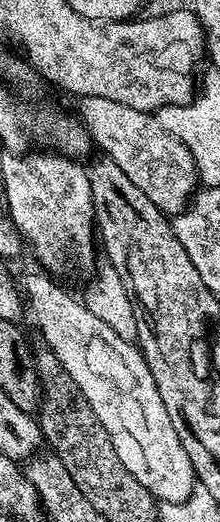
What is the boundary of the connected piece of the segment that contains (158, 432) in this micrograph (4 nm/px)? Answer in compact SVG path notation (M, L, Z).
M37 271L38 273L30 273L26 278L20 281L20 289L24 294L24 309L34 320L39 331L42 332L42 337L47 348L56 355L56 359L60 359L60 367L64 367L64 371L68 371L68 375L72 375L72 383L76 383L76 387L84 395L84 399L88 399L88 407L92 407L92 411L96 415L96 419L100 419L100 423L104 427L104 431L108 431L108 439L112 439L112 447L116 447L116 455L120 455L120 463L124 463L124 467L132 475L134 479L142 487L155 497L155 500L163 503L170 502L178 504L186 501L193 492L197 477L188 453L180 443L180 439L176 435L176 427L172 427L172 419L168 419L168 411L164 411L164 403L160 399L160 391L156 391L156 383L152 379L152 371L148 367L148 363L142 358L141 352L131 342L126 341L120 335L116 335L116 331L112 331L112 327L108 327L108 323L104 323L102 319L96 319L96 315L92 315L92 311L81 300L74 301L74 297L66 289L61 289L56 282L53 281L51 274L46 271Z

